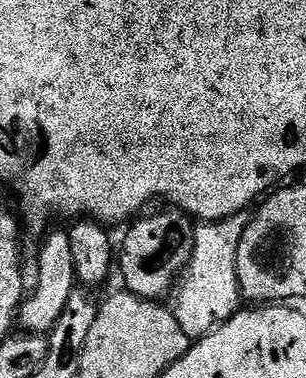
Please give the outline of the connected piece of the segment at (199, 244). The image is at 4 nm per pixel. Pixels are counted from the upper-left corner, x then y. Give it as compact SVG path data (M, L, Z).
M244 210L224 220L199 222L195 229L194 251L177 281L172 310L190 341L197 341L228 321L242 307L237 279L237 251L251 212Z

